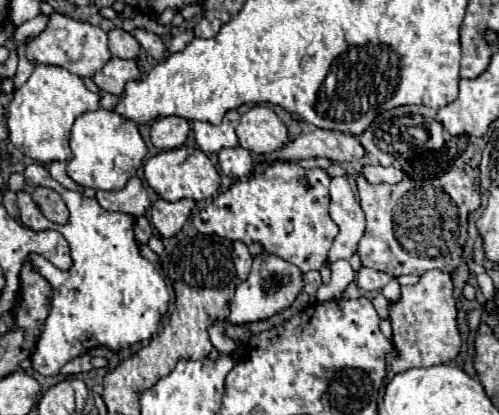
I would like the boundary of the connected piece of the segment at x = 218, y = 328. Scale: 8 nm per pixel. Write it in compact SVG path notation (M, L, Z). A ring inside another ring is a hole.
M216 321L216 323L208 329L208 333L210 333L212 345L214 345L220 353L224 353L224 355L234 353L236 343L234 343L230 337L226 337L226 333L224 333L224 321Z

